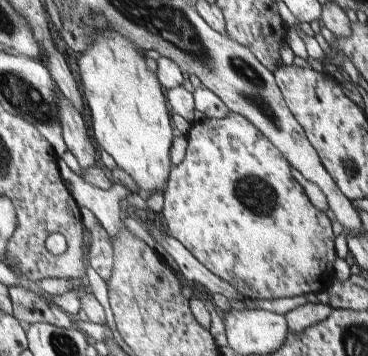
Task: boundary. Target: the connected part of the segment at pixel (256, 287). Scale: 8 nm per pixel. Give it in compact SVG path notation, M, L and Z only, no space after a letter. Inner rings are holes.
M231 111L221 119L199 117L191 123L185 138L188 141L185 157L179 165L173 166L172 175L169 176L163 193L162 214L168 234L178 239L211 273L230 283L239 293L246 295L249 299L283 299L283 297L327 291L336 279L333 267L335 267L335 259L338 258L335 252L335 235L331 228L331 221L324 212L317 210L311 204L303 187L291 174L292 165L279 149L248 118Z

